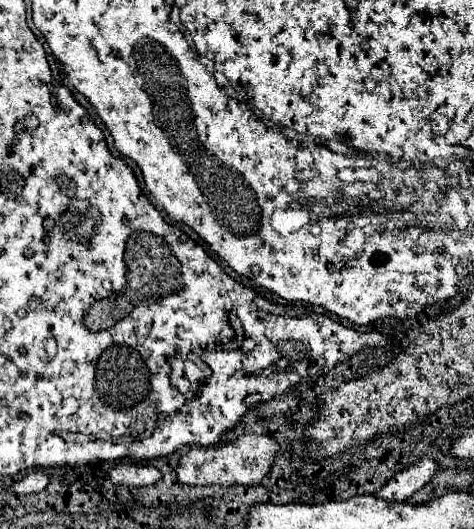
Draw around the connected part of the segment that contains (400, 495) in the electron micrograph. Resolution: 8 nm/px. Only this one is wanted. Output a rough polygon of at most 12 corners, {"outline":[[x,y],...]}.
{"outline":[[430,457],[396,473],[376,495],[406,501],[438,469]]}

